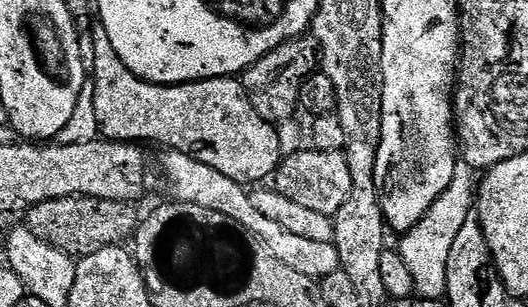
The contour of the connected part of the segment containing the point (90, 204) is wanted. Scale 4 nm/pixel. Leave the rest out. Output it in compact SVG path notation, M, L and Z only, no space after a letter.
M64 197L47 199L47 203L32 205L24 214L24 228L30 229L43 243L51 243L59 251L68 253L74 259L95 255L103 247L121 245L137 232L139 216L127 201L95 199L94 197Z

